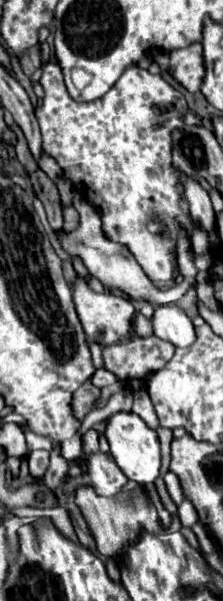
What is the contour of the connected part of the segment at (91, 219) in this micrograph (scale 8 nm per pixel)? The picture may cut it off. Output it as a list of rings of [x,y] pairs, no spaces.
[[[76,193],[73,202],[74,208],[77,208],[80,215],[80,225],[78,229],[74,229],[72,233],[64,233],[64,231],[58,231],[56,237],[62,245],[62,249],[72,257],[80,257],[84,261],[84,265],[88,267],[88,271],[100,279],[104,283],[104,287],[108,289],[120,289],[124,293],[128,293],[132,299],[142,299],[142,301],[150,301],[154,305],[168,305],[168,303],[176,303],[190,287],[190,283],[184,279],[182,285],[176,285],[172,289],[168,289],[166,293],[164,291],[158,291],[152,281],[146,277],[146,273],[140,269],[140,265],[136,263],[136,259],[132,257],[132,253],[128,253],[128,249],[124,249],[124,245],[116,245],[112,239],[106,237],[104,229],[102,229],[102,221],[100,221],[100,213],[88,205],[88,201],[82,197],[79,193]]]

